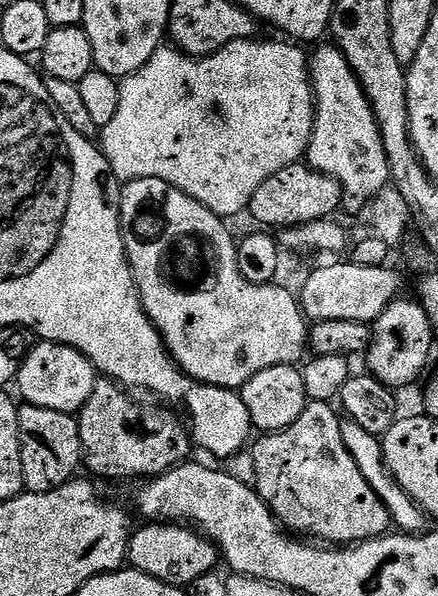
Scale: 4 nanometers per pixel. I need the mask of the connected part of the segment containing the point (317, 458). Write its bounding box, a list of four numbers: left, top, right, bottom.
[251,401,391,547]

